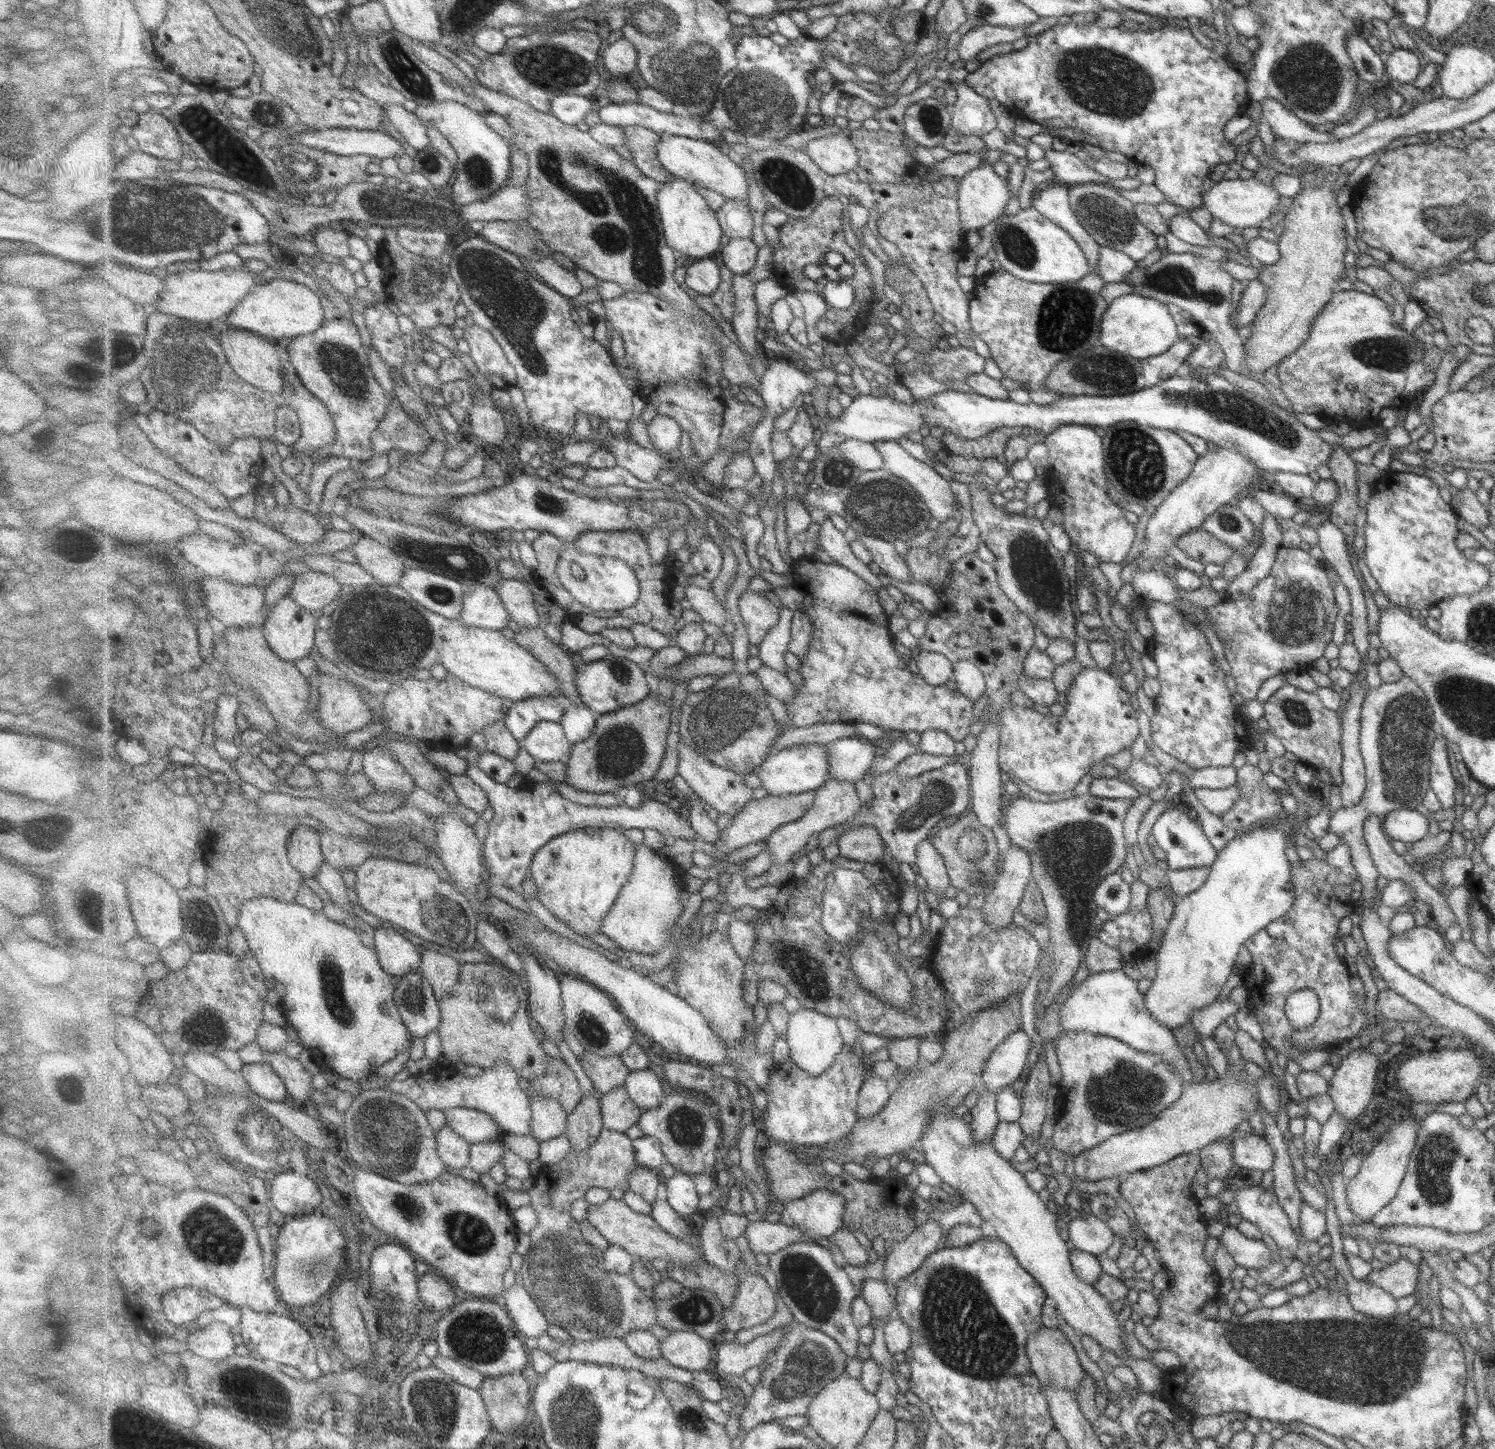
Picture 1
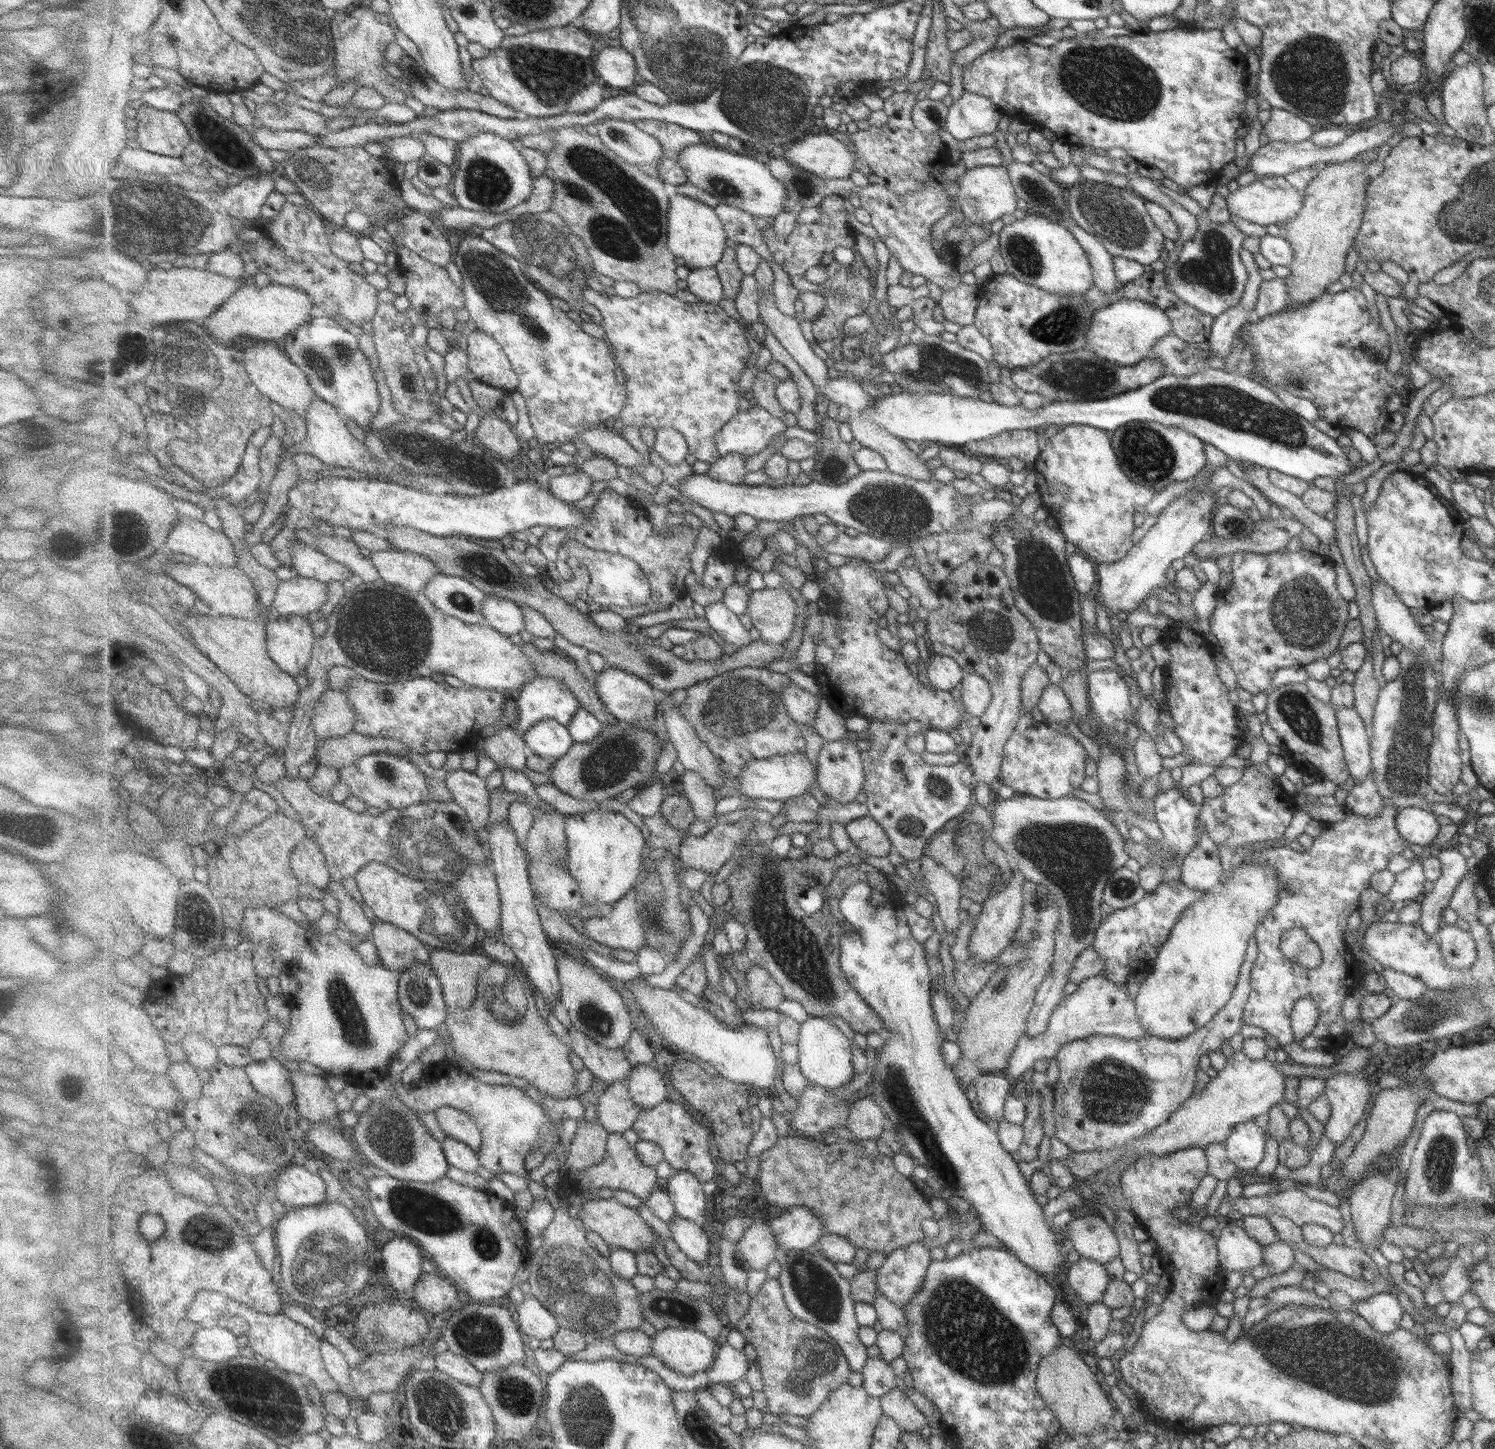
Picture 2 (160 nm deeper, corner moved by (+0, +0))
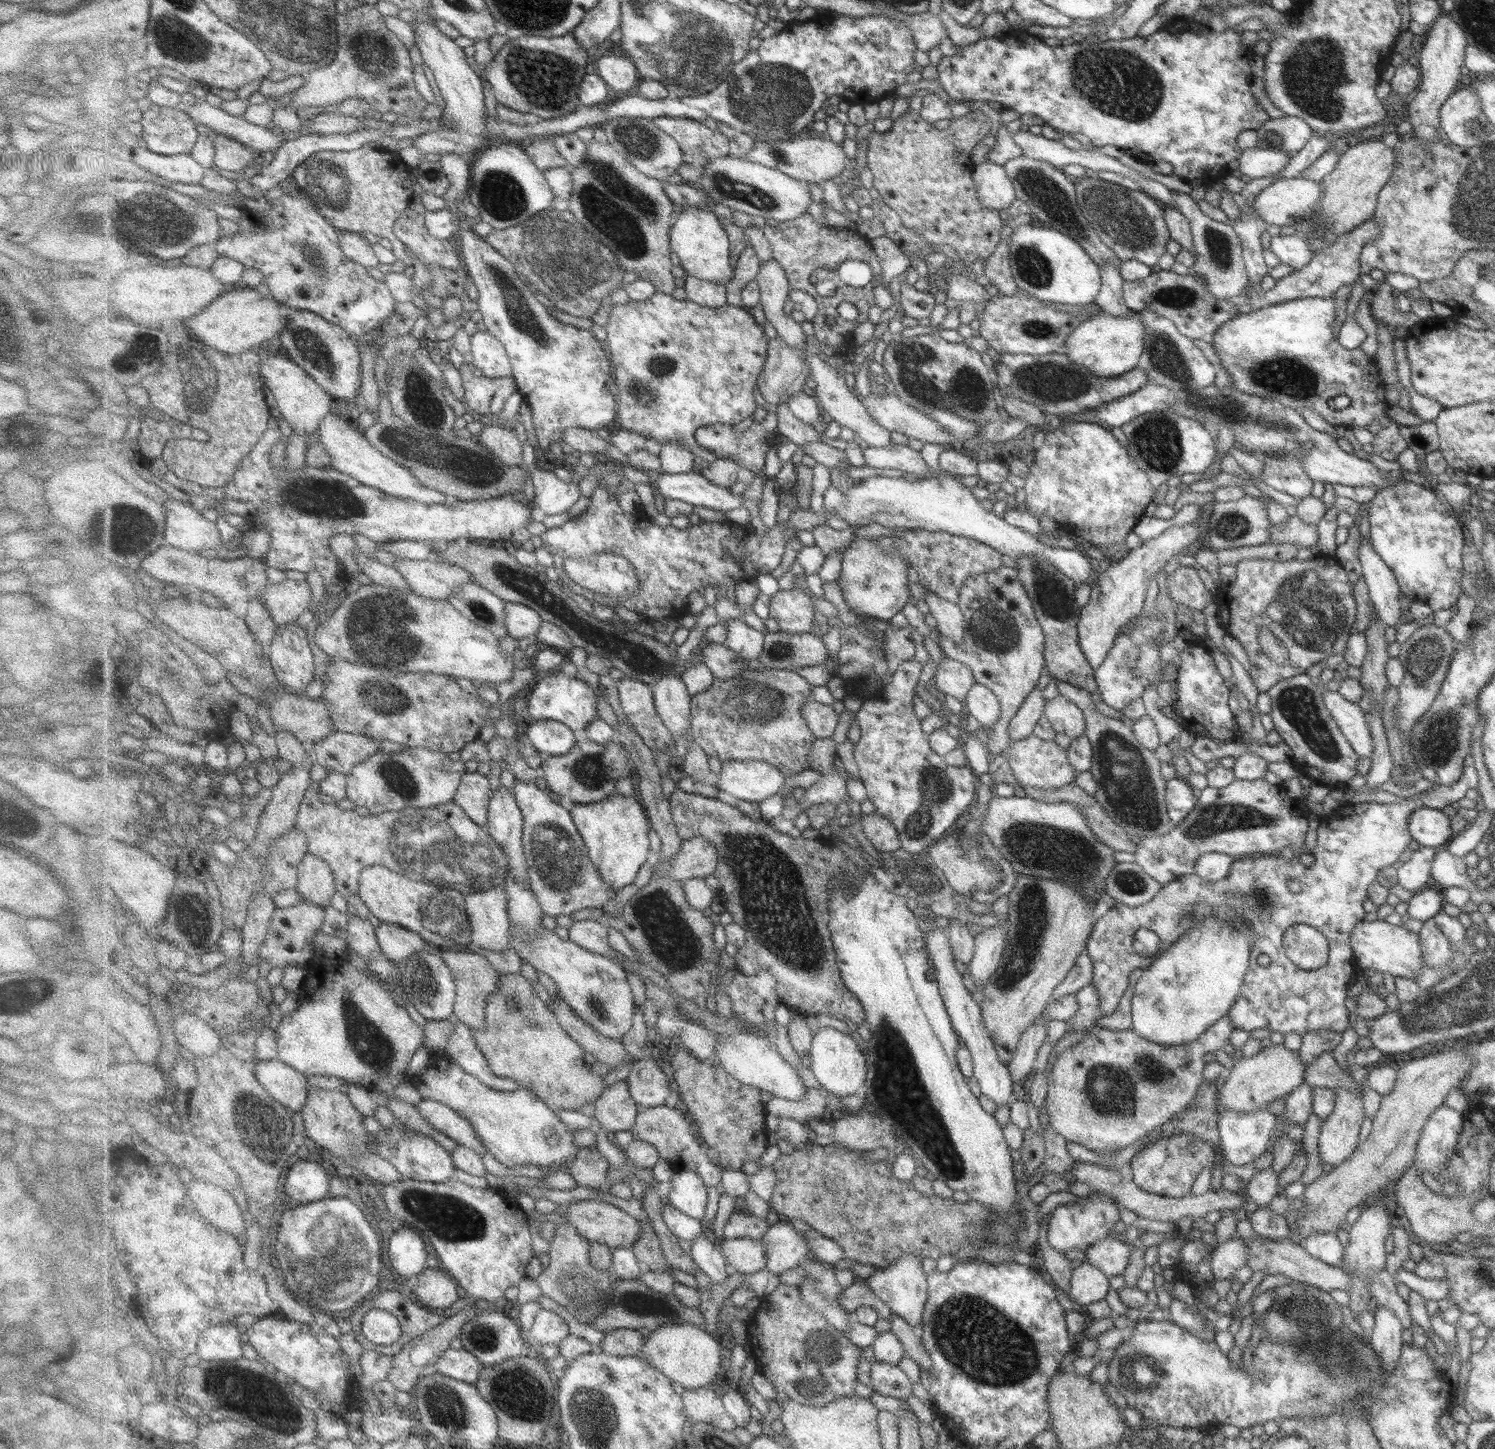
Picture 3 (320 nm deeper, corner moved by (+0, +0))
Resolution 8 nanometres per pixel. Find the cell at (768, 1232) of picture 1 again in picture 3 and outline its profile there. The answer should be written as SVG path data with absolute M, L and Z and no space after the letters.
M723 1238L721 1249L733 1271L750 1276L767 1266L767 1255L762 1240L752 1238Z

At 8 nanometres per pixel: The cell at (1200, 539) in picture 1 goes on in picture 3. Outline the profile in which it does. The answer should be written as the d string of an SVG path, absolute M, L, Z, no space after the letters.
M1297 515L1289 516L1286 523L1275 526L1270 525L1269 544L1294 544L1298 548L1310 548L1317 546L1316 525L1305 524L1301 522Z

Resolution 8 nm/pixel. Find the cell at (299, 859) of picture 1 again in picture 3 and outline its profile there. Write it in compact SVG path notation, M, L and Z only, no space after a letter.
M308 852L298 868L298 885L295 889L300 900L315 906L329 907L331 898L337 891L334 872L330 866L323 859Z

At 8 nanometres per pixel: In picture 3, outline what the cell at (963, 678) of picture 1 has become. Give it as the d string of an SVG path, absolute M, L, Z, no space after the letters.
M977 684L970 690L964 705L973 720L977 720L984 729L998 724L998 720L1002 718L1002 704L998 696L982 684Z

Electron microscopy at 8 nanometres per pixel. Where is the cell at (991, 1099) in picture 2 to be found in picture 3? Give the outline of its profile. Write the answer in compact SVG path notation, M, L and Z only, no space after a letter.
M946 928L930 930L925 934L927 949L931 961L935 964L935 971L938 975L938 985L941 990L943 1000L954 1024L954 1029L962 1038L966 1047L970 1050L974 1062L974 1076L979 1086L981 1095L991 1100L997 1107L1008 1105L1013 1099L1013 1090L1016 1088L1008 1073L1006 1064L999 1058L995 1043L987 1030L982 1006L975 1002L969 990L965 988L965 978L955 966L955 956L949 944L950 936Z

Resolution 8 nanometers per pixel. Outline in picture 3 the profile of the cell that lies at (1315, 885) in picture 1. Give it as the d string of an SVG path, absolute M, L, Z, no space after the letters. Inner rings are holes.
M1468 755L1464 758L1461 776L1451 784L1437 785L1435 788L1427 789L1421 793L1418 800L1406 799L1395 804L1376 804L1363 802L1362 804L1351 804L1351 812L1347 816L1343 814L1325 815L1319 817L1319 825L1316 832L1316 846L1310 852L1313 863L1306 866L1299 864L1297 859L1289 861L1281 859L1277 855L1255 855L1233 860L1225 878L1217 882L1205 882L1195 874L1187 874L1176 877L1160 886L1160 890L1149 900L1139 906L1114 905L1106 911L1093 924L1089 933L1085 953L1089 956L1092 965L1092 979L1090 984L1096 990L1099 1010L1105 1016L1109 1016L1121 1000L1124 990L1128 987L1129 974L1136 968L1145 970L1151 965L1153 957L1138 957L1131 948L1131 936L1138 928L1147 928L1154 932L1160 943L1157 954L1162 954L1175 943L1175 940L1186 935L1193 924L1201 922L1203 918L1218 918L1222 922L1228 922L1230 926L1243 932L1249 940L1248 930L1253 932L1252 940L1249 941L1248 968L1243 975L1242 983L1230 1009L1226 1012L1228 1021L1235 1029L1248 1032L1255 1028L1267 1028L1270 1032L1287 1034L1294 1032L1300 1037L1309 1031L1330 1030L1331 1032L1343 1032L1347 1028L1348 1012L1344 1002L1347 997L1345 990L1347 982L1355 970L1355 960L1349 947L1348 934L1355 922L1359 922L1364 915L1361 908L1363 901L1367 899L1366 890L1369 884L1380 880L1379 876L1383 869L1398 861L1399 855L1406 849L1410 842L1407 830L1407 819L1417 809L1429 808L1441 811L1453 802L1464 803L1464 794L1469 788L1476 788L1478 776L1473 766L1473 761ZM1287 882L1299 882L1299 890L1290 892ZM1293 925L1307 925L1315 927L1326 939L1328 958L1325 965L1317 970L1300 970L1284 957L1280 939L1284 930ZM1264 954L1269 958L1267 966L1259 966L1256 958Z

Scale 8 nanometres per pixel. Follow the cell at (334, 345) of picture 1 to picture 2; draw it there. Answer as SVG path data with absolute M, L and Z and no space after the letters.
M317 313L311 317L311 322L286 337L285 352L295 366L306 372L317 396L335 406L345 419L364 427L379 412L381 396L374 380L374 370L366 356L367 345L357 331L352 332L328 315Z

